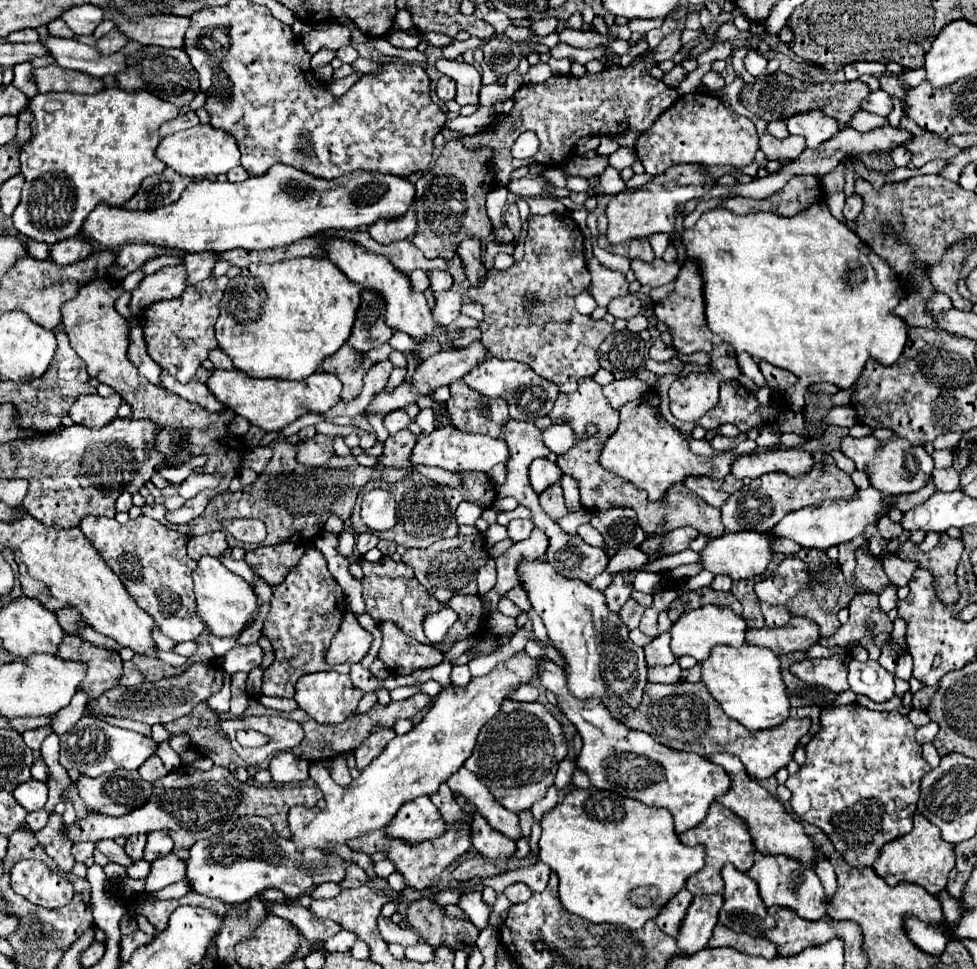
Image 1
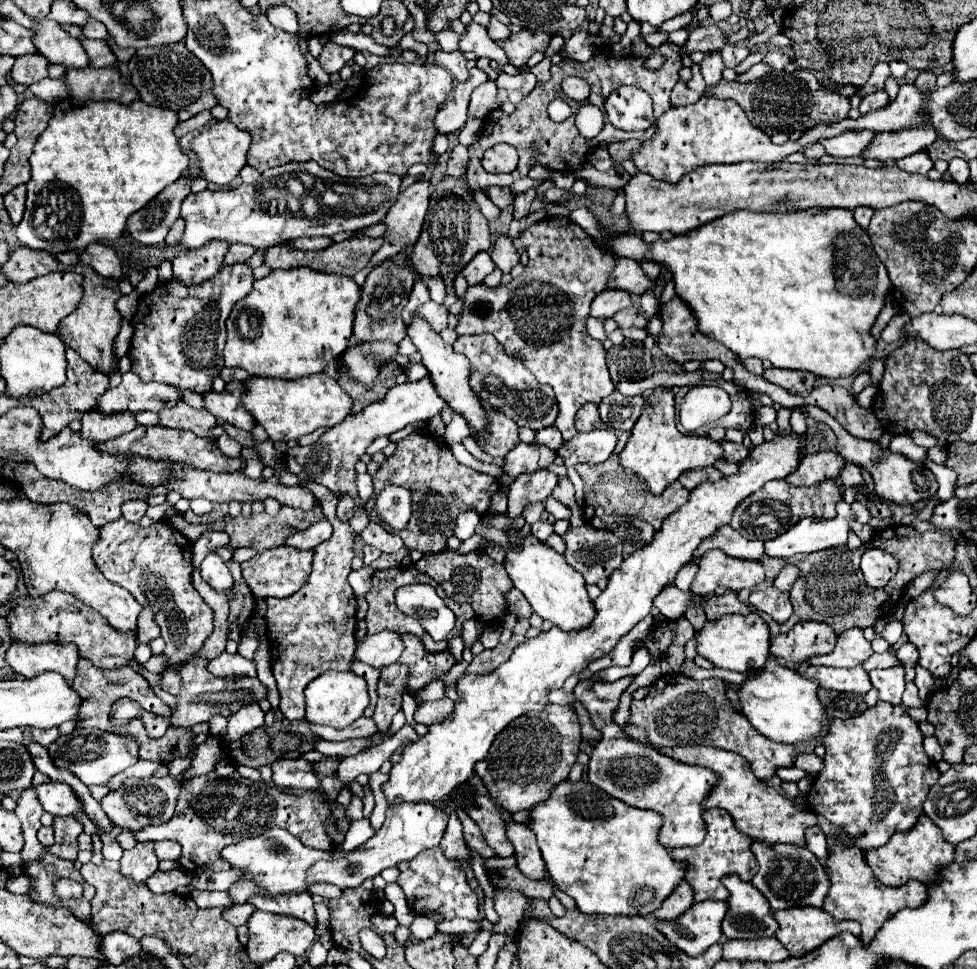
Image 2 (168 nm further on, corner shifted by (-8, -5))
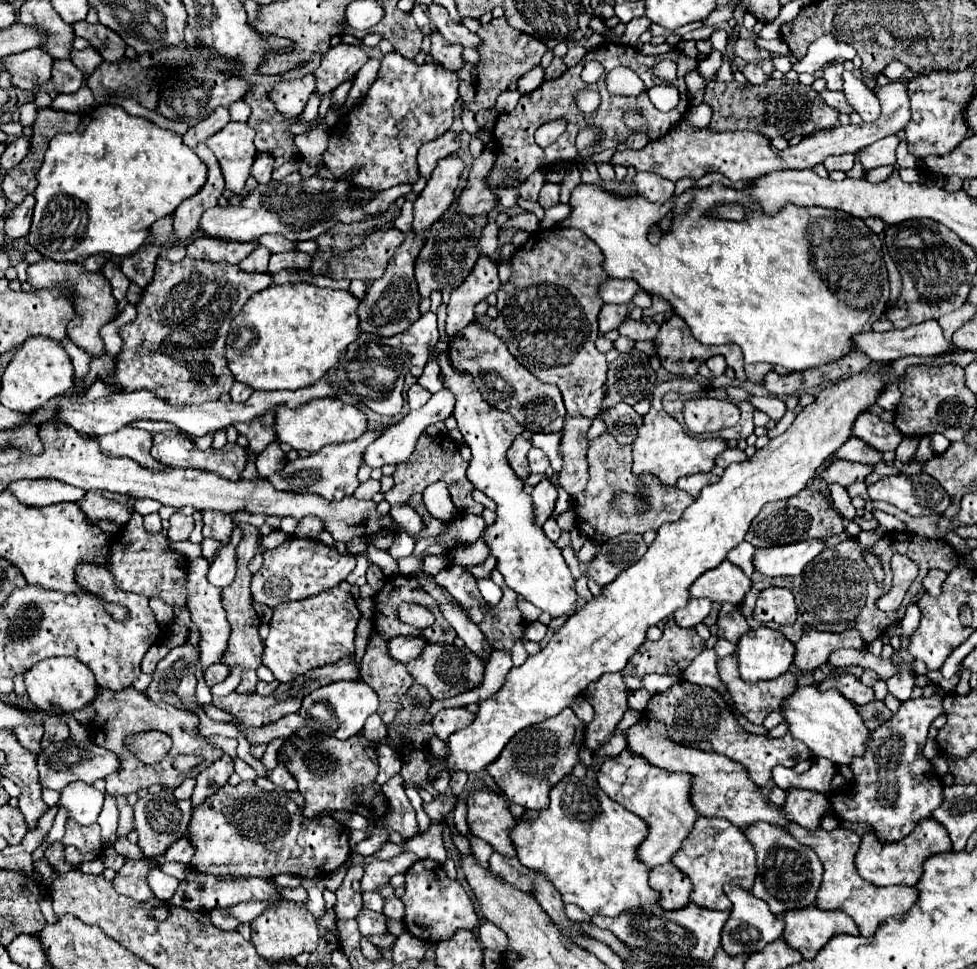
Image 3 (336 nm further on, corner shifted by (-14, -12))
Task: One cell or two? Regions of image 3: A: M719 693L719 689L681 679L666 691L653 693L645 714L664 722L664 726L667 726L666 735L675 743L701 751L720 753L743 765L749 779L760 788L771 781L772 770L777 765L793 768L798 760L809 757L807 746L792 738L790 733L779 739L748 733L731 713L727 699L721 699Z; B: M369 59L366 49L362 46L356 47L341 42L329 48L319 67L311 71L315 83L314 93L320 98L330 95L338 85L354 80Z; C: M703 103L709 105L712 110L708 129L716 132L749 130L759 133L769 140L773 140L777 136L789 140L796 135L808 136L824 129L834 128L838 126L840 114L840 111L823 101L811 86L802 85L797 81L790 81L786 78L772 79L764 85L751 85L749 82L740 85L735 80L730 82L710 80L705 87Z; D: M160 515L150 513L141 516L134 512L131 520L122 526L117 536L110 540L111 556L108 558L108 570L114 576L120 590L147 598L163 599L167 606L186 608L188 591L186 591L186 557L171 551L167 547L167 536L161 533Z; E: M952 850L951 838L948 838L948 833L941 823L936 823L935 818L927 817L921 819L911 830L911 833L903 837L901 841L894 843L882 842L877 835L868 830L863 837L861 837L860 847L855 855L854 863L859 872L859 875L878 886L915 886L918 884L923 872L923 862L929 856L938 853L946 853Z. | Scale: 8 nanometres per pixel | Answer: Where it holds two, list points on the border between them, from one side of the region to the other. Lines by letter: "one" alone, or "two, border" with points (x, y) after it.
A: one
B: one
C: one
D: two, border (144, 517), (143, 527), (148, 532), (160, 533)
E: one

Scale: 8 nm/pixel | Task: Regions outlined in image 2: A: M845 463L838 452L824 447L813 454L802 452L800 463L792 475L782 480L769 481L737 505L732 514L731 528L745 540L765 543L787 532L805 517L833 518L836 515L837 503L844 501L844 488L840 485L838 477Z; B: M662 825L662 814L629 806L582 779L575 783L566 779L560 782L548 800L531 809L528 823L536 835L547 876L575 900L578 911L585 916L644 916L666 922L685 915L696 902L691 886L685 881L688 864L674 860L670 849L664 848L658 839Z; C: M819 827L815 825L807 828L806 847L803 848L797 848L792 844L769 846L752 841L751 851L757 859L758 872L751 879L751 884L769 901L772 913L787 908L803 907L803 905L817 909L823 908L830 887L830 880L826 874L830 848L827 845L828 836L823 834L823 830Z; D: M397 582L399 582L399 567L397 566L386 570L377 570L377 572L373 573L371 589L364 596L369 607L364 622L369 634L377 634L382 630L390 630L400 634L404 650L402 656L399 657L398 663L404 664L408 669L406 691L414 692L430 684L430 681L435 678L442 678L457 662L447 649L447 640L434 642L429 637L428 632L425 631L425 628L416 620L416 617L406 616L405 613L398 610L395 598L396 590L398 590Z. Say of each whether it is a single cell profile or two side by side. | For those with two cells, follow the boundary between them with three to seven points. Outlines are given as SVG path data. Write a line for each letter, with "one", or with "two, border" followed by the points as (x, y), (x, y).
A: two, border (783, 479), (788, 483), (800, 486), (813, 485), (830, 478), (837, 480)
B: two, border (684, 881), (672, 891), (651, 916)
C: two, border (806, 846), (816, 858), (825, 869)
D: two, border (400, 634), (408, 632), (416, 635), (428, 651), (446, 649)

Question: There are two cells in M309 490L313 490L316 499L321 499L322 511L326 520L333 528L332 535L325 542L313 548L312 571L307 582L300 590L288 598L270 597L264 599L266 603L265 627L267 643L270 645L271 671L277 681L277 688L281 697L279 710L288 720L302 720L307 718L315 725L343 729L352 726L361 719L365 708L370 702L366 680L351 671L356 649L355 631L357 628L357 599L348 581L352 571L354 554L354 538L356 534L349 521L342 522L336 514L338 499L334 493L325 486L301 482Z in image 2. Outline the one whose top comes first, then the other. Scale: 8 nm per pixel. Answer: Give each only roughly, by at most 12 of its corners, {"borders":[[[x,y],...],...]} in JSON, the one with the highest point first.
{"borders":[[[325,486],[333,528],[288,598],[270,597],[271,671],[288,720],[329,670],[351,671],[357,599],[348,581],[354,538]],[[329,670],[304,690],[305,718],[343,729],[370,702],[366,680]]]}

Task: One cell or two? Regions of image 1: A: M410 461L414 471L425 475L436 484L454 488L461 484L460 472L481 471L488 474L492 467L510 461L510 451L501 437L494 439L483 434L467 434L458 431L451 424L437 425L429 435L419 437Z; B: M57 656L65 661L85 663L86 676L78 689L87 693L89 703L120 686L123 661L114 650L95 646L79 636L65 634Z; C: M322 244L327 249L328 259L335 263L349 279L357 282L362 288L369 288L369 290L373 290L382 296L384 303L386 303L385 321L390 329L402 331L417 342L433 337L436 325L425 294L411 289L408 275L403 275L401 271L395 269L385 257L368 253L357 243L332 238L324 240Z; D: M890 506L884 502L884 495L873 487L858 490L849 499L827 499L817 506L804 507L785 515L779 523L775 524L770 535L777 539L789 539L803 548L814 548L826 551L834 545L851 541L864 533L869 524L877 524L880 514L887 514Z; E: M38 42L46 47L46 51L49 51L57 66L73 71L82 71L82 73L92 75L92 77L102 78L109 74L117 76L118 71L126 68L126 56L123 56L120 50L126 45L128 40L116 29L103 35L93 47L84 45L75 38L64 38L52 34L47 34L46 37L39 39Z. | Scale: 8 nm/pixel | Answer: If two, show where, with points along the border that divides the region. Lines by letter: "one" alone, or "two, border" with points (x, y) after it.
A: two, border (413, 467), (415, 465), (432, 465), (458, 473)
B: one
C: one
D: one
E: two, border (93, 46), (106, 55), (119, 52)

